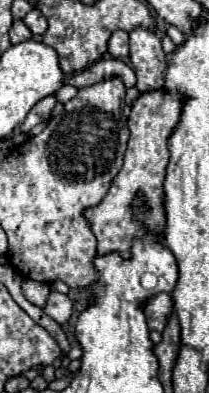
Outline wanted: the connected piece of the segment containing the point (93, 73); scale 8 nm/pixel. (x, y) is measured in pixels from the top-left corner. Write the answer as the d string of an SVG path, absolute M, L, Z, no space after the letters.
M118 59L98 60L96 64L92 64L90 68L86 68L84 72L72 76L72 78L66 78L64 84L72 84L76 88L82 88L82 86L92 86L104 78L116 75L122 76L126 88L134 86L136 84L136 76L132 76L132 68Z

